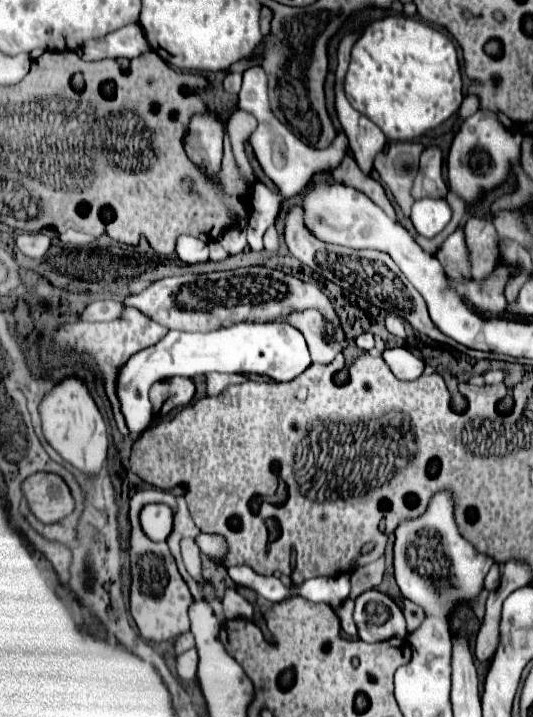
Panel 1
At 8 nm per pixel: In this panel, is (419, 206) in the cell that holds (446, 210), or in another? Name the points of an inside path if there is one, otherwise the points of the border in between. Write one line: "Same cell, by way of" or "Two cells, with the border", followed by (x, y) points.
Same cell, by way of (436, 207)

